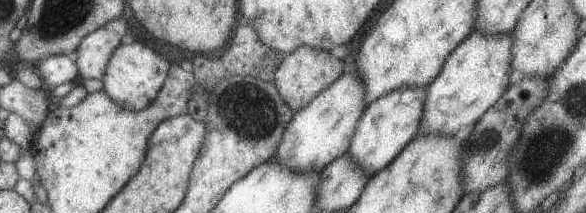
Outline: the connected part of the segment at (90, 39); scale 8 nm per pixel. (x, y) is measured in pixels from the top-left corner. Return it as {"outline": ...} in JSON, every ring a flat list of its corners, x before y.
{"outline":[[122,18,109,21,105,26,87,35,78,46,73,58,84,79,102,79,114,50,121,44,128,25]]}

